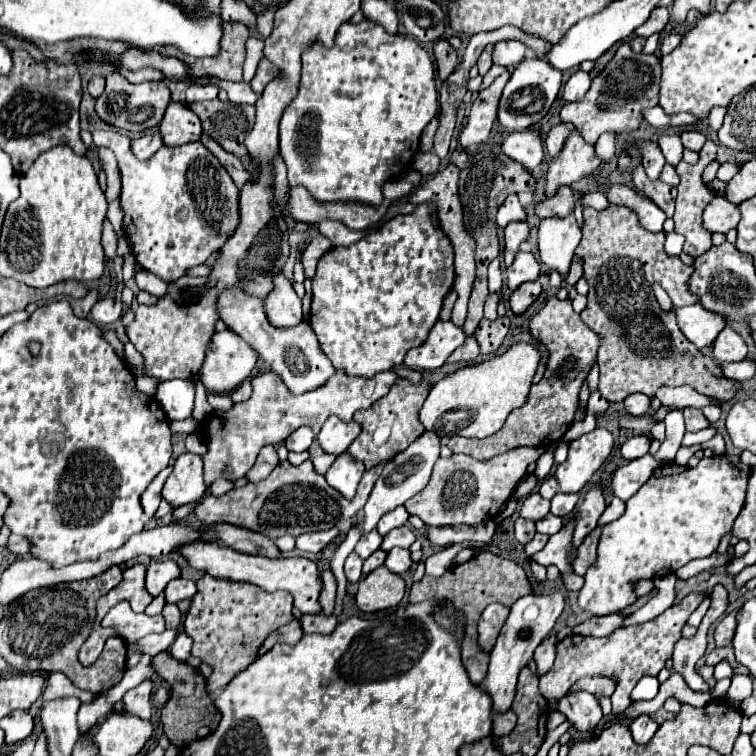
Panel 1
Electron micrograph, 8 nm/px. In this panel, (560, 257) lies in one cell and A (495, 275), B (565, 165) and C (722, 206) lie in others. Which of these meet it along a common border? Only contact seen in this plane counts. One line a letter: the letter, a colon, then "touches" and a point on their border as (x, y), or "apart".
A: apart
B: apart
C: apart

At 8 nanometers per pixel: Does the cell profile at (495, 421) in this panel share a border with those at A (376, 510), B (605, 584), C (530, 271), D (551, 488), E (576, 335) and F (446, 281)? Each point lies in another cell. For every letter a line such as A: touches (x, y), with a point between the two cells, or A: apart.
A: touches (436, 434)
B: apart
C: apart
D: apart
E: touches (499, 428)
F: apart

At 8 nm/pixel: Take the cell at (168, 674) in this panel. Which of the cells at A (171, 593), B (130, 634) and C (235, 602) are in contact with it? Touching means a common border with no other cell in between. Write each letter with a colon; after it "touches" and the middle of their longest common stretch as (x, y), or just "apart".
A: apart
B: apart
C: touches (208, 691)

